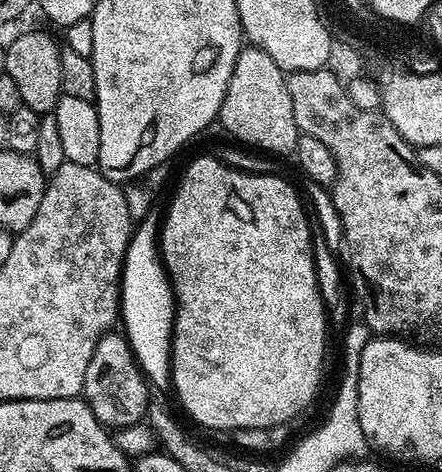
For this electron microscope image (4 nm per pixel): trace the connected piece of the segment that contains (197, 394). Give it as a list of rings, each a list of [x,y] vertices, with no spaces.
[[[215,154],[200,155],[184,171],[176,196],[168,207],[168,216],[162,219],[162,230],[158,235],[158,247],[162,252],[162,262],[170,280],[174,296],[174,322],[172,324],[172,349],[170,352],[170,383],[176,386],[180,403],[204,427],[231,433],[238,429],[258,429],[295,420],[295,415],[311,401],[320,387],[320,374],[324,371],[324,342],[330,332],[330,320],[326,314],[323,297],[320,295],[315,277],[315,257],[313,255],[314,236],[308,228],[304,207],[296,196],[296,191],[280,175],[269,173],[255,175],[227,167]]]

